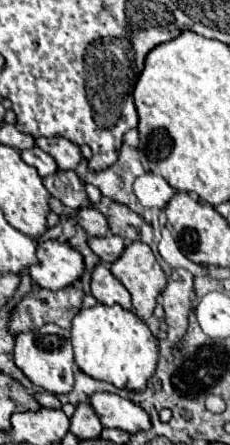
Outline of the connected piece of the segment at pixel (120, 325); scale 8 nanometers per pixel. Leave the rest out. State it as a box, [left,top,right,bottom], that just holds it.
[71,303,159,391]

